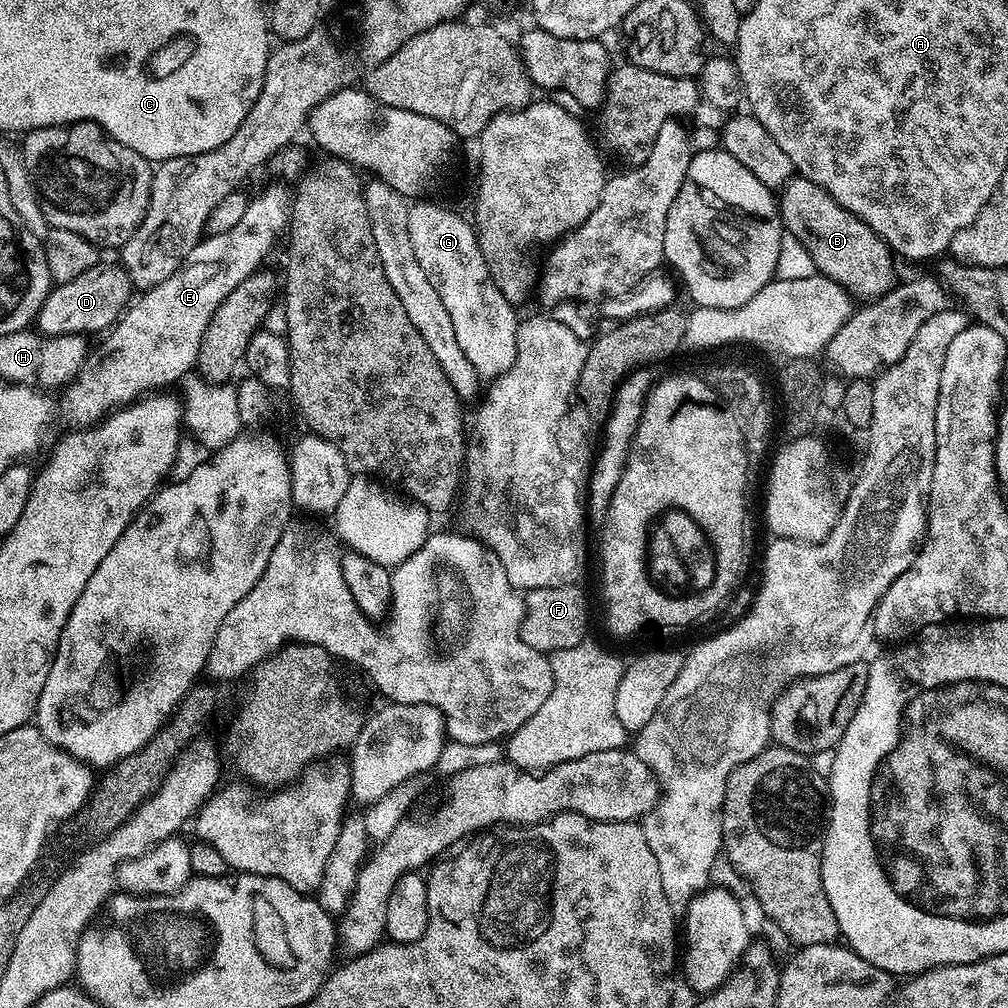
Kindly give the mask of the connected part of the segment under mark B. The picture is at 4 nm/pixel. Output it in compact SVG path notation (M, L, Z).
M796 174L792 179L779 189L778 207L780 209L780 223L784 232L794 234L810 250L814 258L814 266L819 275L830 278L836 284L844 287L849 296L860 302L876 300L884 296L897 283L896 268L892 265L894 253L872 229L867 228L854 214L850 214L826 190L822 190L814 182L810 182L805 176Z

